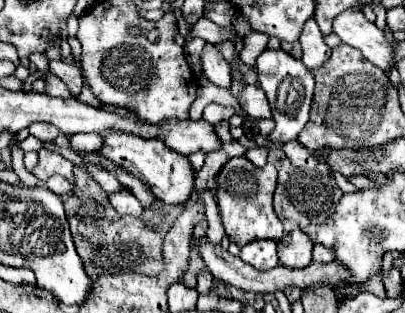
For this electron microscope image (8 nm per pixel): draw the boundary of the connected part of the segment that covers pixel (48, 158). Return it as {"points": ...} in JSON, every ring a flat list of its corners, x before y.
{"points":[[41,149,39,151,39,163,37,167,31,171,37,179,47,181,53,175,61,175,65,177,69,183,75,183,75,175,73,175,73,163,67,161,65,157,61,157,59,153]]}

